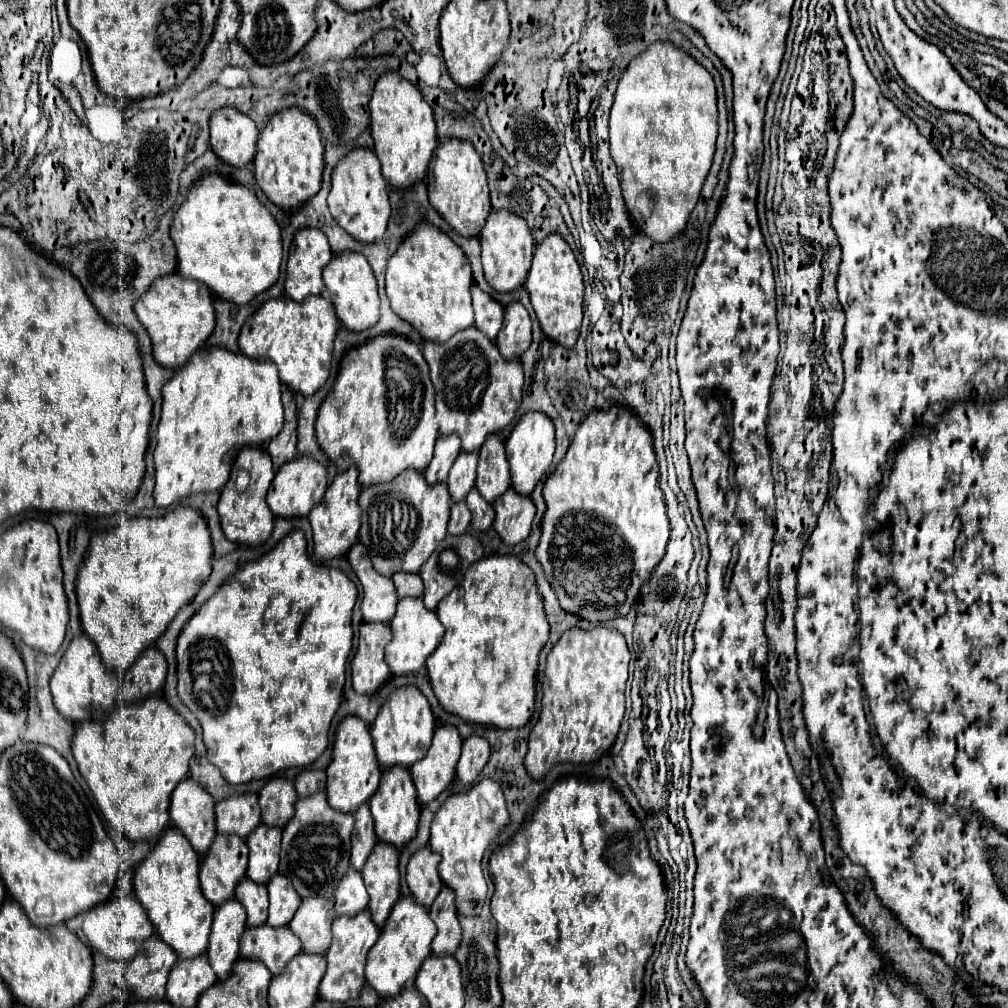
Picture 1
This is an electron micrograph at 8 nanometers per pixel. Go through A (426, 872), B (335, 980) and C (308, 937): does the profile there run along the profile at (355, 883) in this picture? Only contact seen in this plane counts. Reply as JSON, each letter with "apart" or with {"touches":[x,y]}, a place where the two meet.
{"A":"apart","B":{"touches":[351,915]},"C":{"touches":[334,907]}}

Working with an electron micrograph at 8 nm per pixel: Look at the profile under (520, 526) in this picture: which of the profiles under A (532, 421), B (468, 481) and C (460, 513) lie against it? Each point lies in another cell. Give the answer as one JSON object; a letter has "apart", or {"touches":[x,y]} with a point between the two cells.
{"A":{"touches":[518,492]},"B":"apart","C":"apart"}

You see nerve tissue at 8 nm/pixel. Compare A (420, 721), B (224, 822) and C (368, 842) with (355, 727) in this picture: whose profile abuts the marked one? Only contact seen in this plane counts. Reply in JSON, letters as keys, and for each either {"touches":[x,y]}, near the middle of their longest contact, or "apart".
{"A":{"touches":[373,747]},"B":"apart","C":{"touches":[359,805]}}

